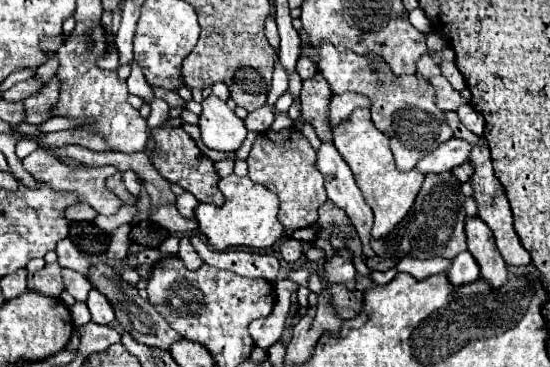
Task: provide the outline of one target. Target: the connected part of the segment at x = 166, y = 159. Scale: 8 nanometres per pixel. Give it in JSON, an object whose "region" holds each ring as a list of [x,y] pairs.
{"region":[[[157,126],[151,130],[151,138],[155,142],[151,162],[157,168],[157,172],[169,180],[171,184],[183,186],[187,192],[191,192],[199,202],[211,202],[215,206],[223,204],[223,194],[217,188],[217,172],[213,168],[213,160],[207,158],[193,142],[193,138],[183,128],[167,128]]]}

